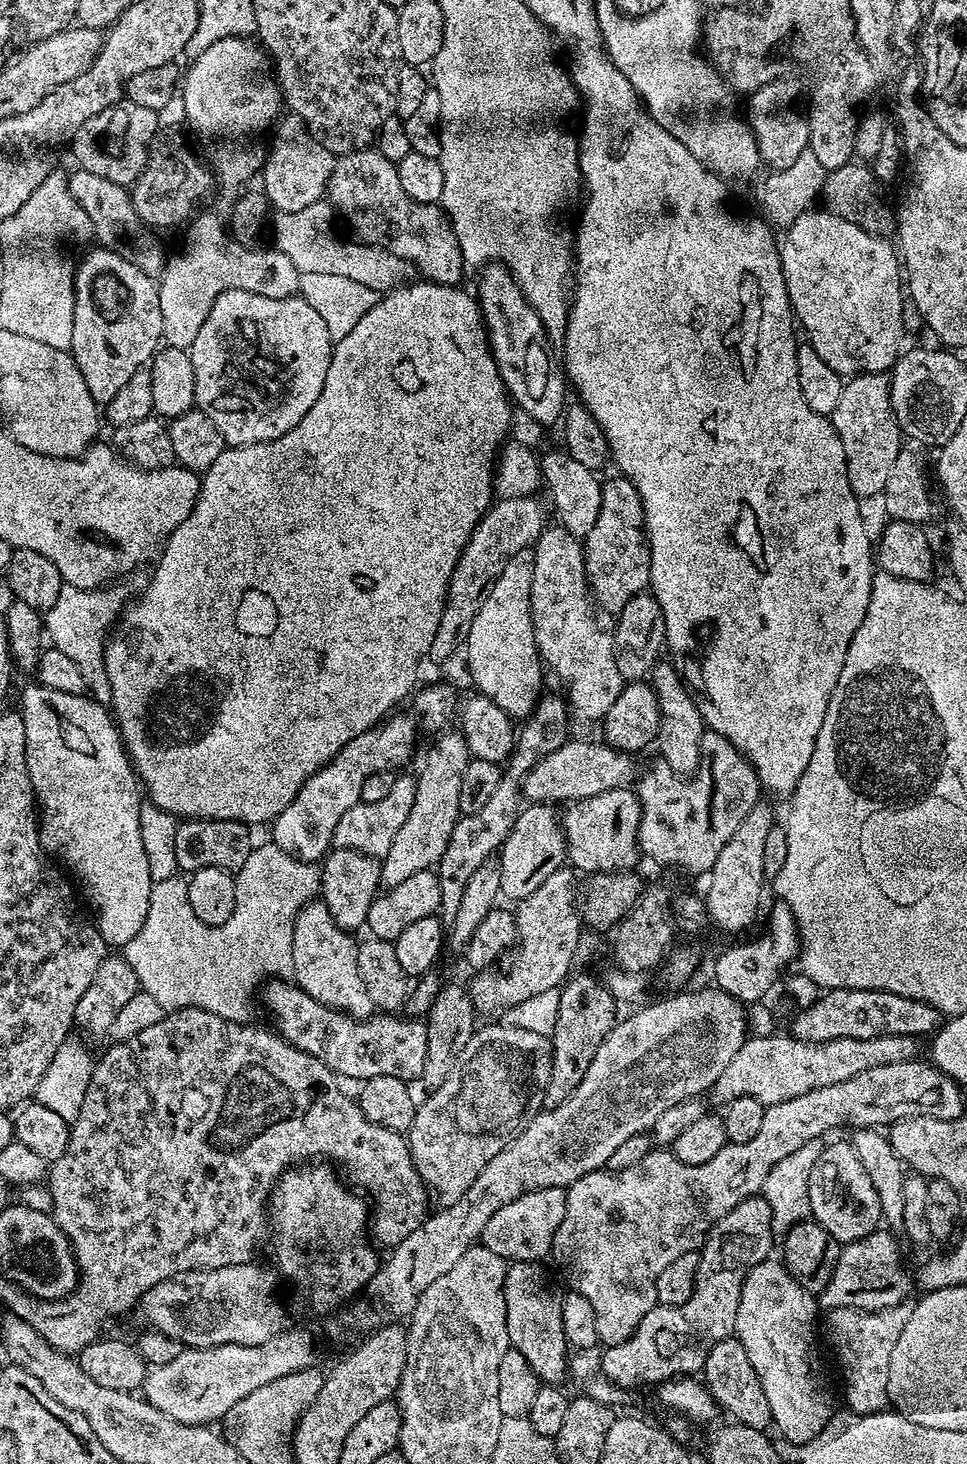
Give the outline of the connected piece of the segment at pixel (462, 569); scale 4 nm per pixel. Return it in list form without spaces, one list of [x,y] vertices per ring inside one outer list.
[[[523,496],[522,498],[497,499],[489,508],[487,514],[478,522],[474,534],[466,542],[458,562],[454,566],[454,574],[448,583],[448,597],[444,599],[442,618],[438,622],[438,634],[434,634],[431,655],[444,660],[456,647],[463,645],[470,634],[470,626],[474,626],[474,617],[478,610],[482,610],[482,602],[486,602],[486,594],[494,586],[498,574],[506,566],[506,562],[514,554],[531,549],[537,538],[544,533],[546,521],[544,521],[544,508],[539,504],[536,496]]]

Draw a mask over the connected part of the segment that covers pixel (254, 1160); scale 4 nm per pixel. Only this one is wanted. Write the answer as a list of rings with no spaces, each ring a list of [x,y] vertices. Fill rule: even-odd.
[[[201,1008],[172,1010],[164,1019],[146,1026],[137,1034],[134,1040],[135,1043],[140,1043],[140,1048],[131,1048],[133,1045],[128,1042],[116,1042],[101,1060],[99,1057],[95,1061],[92,1081],[86,1090],[82,1110],[78,1118],[70,1124],[72,1140],[66,1148],[66,1154],[51,1161],[50,1171],[46,1177],[48,1189],[54,1194],[52,1216],[56,1225],[72,1241],[72,1251],[76,1253],[79,1272],[78,1287],[67,1297],[66,1303],[63,1306],[53,1307],[56,1309],[52,1313],[44,1309],[47,1307],[40,1306],[34,1317],[38,1334],[42,1334],[42,1338],[46,1338],[50,1346],[54,1346],[60,1352],[79,1354],[86,1346],[101,1339],[100,1327],[107,1320],[112,1320],[115,1316],[124,1316],[131,1308],[133,1311],[134,1306],[139,1305],[144,1295],[154,1286],[177,1279],[181,1274],[253,1263],[257,1259],[255,1256],[260,1248],[260,1239],[263,1236],[265,1239],[266,1229],[270,1224],[270,1197],[273,1188],[276,1187],[276,1181],[293,1166],[299,1165],[296,1163],[306,1159],[307,1156],[329,1156],[333,1160],[331,1161],[333,1165],[341,1164],[348,1171],[347,1179],[353,1185],[356,1183],[357,1189],[365,1188],[360,1190],[367,1193],[374,1205],[374,1219],[370,1224],[370,1232],[374,1240],[376,1236],[377,1245],[385,1244],[385,1249],[388,1250],[396,1248],[398,1242],[402,1242],[402,1238],[407,1238],[412,1231],[418,1230],[428,1219],[430,1192],[412,1161],[412,1151],[408,1148],[407,1139],[401,1133],[370,1122],[366,1114],[362,1114],[359,1103],[340,1088],[336,1073],[329,1070],[318,1058],[298,1050],[275,1031],[267,1032],[264,1028],[251,1028],[250,1025],[248,1022],[227,1020]]]

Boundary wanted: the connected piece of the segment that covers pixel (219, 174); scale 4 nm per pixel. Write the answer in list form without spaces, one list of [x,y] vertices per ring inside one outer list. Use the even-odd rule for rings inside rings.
[[[242,36],[222,38],[197,57],[182,76],[184,116],[189,126],[202,139],[220,143],[214,163],[214,176],[219,187],[221,184],[224,188],[239,189],[251,181],[248,179],[255,172],[257,175],[262,156],[256,153],[248,136],[267,133],[282,112],[282,97],[270,75],[269,57],[259,43],[251,42]]]

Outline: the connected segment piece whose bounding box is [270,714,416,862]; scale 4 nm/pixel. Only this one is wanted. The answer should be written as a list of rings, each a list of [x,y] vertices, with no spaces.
[[[392,714],[383,722],[376,725],[370,732],[358,734],[335,756],[329,764],[317,770],[308,781],[298,790],[294,802],[271,821],[272,828],[271,839],[282,850],[286,850],[291,856],[296,856],[300,860],[310,860],[313,862],[323,861],[333,847],[332,839],[334,838],[334,826],[338,826],[342,814],[350,810],[350,806],[361,803],[360,795],[362,786],[366,778],[375,772],[386,772],[389,770],[399,769],[399,764],[404,764],[412,756],[412,747],[416,744],[416,728],[412,725],[412,720],[408,716],[396,716]]]

